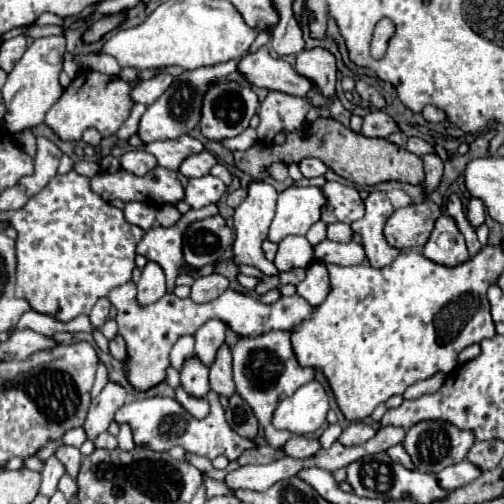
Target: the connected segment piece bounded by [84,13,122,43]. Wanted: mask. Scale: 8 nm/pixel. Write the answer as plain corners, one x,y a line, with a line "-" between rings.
116,13
116,15
108,15
108,17
104,17
104,19
100,19
100,21
96,21
86,33
84,33
84,41
86,43
92,43
92,41
98,41
104,33
108,33
108,31
112,31
114,27
118,27
120,25
120,21
122,21
122,13

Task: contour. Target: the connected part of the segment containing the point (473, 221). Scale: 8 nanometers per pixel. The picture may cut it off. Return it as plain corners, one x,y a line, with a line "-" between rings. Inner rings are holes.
472,197
470,199
470,203
468,203
468,221
470,221
470,225
476,229
476,227
480,227
482,223
484,223
484,217
486,217
486,211
484,211
484,203
480,201
480,199
476,199
476,197

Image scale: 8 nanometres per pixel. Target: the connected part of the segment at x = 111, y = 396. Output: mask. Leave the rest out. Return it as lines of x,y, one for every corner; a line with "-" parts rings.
108,383
100,391
100,395
90,405
88,419
82,425
84,431
86,431
86,437
90,441
94,441
100,433
104,433
108,429
108,425
114,419
114,413
126,403
126,399
128,399
128,393
118,383

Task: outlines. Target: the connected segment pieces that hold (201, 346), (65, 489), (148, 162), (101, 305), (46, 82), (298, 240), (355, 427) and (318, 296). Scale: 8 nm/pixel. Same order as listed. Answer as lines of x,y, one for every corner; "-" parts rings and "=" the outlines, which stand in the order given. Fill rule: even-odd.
210,321
204,323
198,333
196,333
196,359
200,359
206,367
210,367
216,359
216,353
220,349
220,345
224,343
224,333
226,333
226,325
218,323
218,321
=
64,475
62,477
62,483
60,483
60,487
58,487
68,499
72,499
76,493
78,493
78,485
76,485
76,481
70,477
70,475
=
132,149
128,153
124,153
124,157
120,159
122,169
134,175
146,175
148,171
152,171
156,167
156,159
146,153
144,149
=
106,297
98,299
96,305
94,305
94,309
90,311
90,323
92,323
94,329
98,329
98,327
104,325
104,321
108,319
108,311
110,311
110,301
=
62,35
58,37
42,37
36,39
24,53
24,57
14,65
8,73
8,79
2,87
2,97
6,105
4,123
10,133
22,133
24,129
34,129
44,121
46,111
60,99
62,85
58,83
58,75
62,71
62,53
66,41
=
288,235
286,239
280,241
274,263
278,271
290,271
296,267
308,267
312,259
314,259
312,245
308,243
308,239
298,235
=
350,423
342,435
340,435
340,443
346,445
346,447
352,447
352,445
362,445
366,443
368,439
372,439
376,435
376,431
368,425
368,423
=
314,261
314,263
306,269
306,279
296,285
296,291
298,291
298,295
302,295
310,305
322,303
322,299
326,299
326,295
328,295
328,291
330,291
326,265

